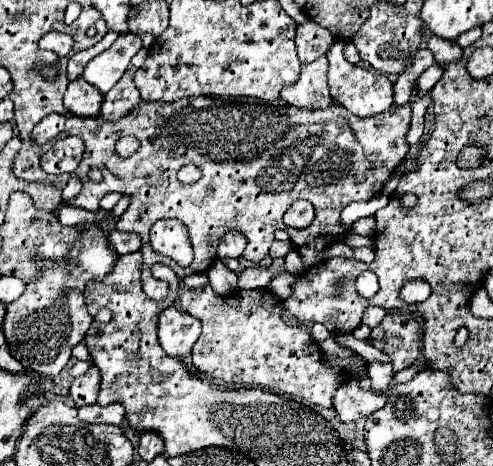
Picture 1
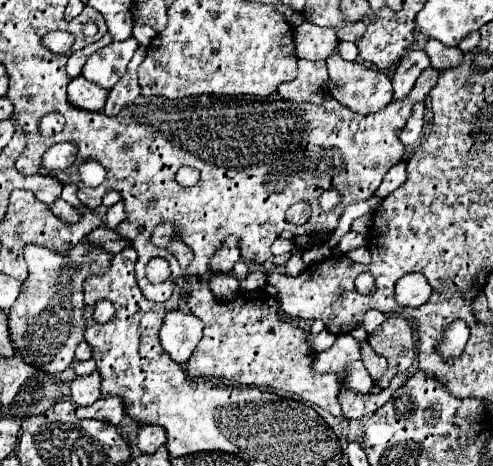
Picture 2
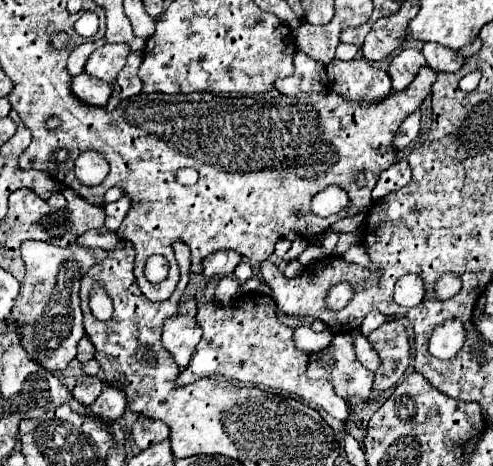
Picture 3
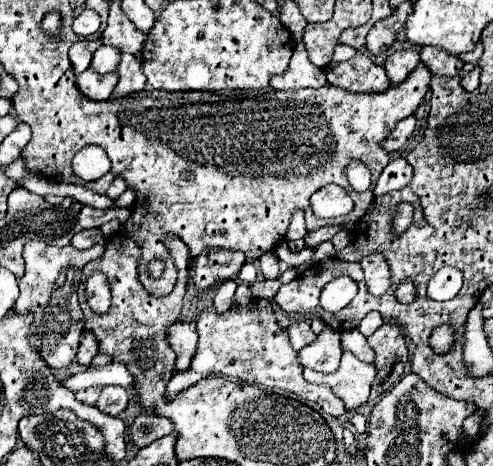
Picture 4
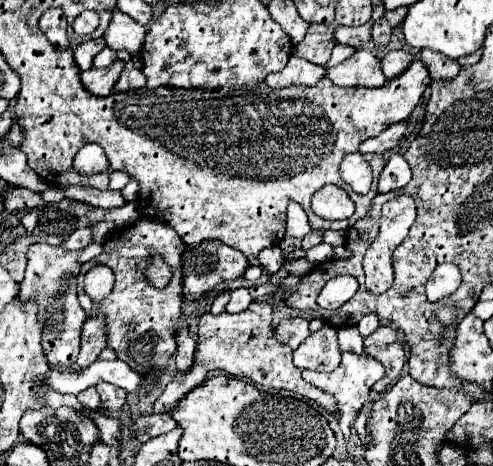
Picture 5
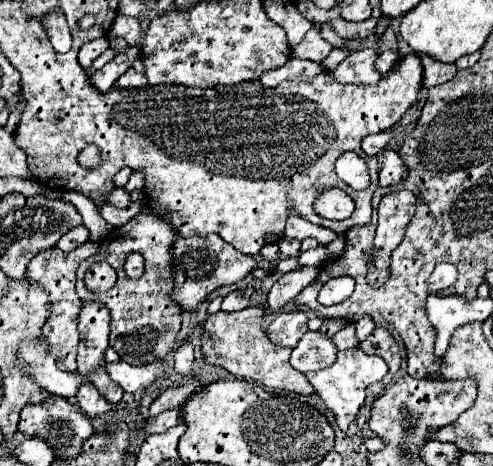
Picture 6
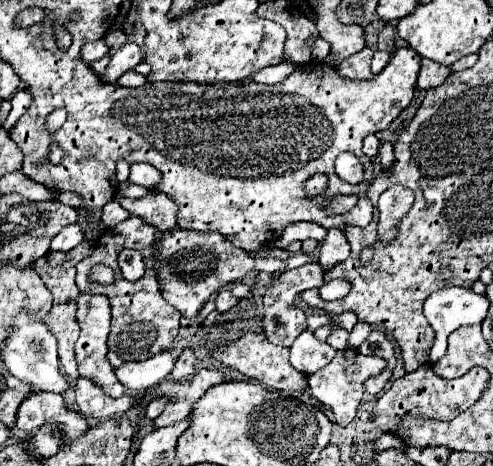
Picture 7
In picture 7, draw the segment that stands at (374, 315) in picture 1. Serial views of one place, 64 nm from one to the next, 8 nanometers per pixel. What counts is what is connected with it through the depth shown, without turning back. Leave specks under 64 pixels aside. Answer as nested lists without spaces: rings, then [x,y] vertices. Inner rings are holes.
[[[358,322],[356,326],[354,326],[354,330],[350,332],[350,338],[348,338],[348,346],[350,348],[360,348],[360,344],[368,338],[368,334],[370,334],[370,326],[368,324],[364,324],[364,322]]]

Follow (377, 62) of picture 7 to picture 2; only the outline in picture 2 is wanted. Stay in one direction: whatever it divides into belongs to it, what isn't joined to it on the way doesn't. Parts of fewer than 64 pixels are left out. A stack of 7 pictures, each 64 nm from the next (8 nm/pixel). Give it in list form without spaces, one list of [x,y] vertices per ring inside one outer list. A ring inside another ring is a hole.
[[[408,50],[400,64],[396,64],[392,74],[392,86],[394,86],[394,98],[404,98],[412,90],[416,78],[424,68],[430,66],[430,60],[424,50]]]

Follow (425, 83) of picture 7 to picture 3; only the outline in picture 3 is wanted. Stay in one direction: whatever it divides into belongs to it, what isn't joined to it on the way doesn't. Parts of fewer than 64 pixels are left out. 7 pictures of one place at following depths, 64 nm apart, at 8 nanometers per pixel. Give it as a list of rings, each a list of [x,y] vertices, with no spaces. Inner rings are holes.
[[[424,44],[422,54],[434,72],[458,72],[464,64],[460,52],[452,52],[440,44]]]

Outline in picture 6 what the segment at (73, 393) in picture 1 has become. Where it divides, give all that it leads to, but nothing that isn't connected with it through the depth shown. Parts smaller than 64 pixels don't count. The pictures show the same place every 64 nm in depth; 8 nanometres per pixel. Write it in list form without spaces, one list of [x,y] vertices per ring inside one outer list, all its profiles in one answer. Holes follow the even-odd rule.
[[[90,382],[80,386],[80,390],[78,390],[78,394],[76,394],[76,400],[78,400],[80,410],[82,410],[84,414],[88,414],[90,418],[102,416],[102,414],[114,410],[114,408],[110,408],[108,400],[106,400],[106,398],[96,390],[96,386],[90,384]]]

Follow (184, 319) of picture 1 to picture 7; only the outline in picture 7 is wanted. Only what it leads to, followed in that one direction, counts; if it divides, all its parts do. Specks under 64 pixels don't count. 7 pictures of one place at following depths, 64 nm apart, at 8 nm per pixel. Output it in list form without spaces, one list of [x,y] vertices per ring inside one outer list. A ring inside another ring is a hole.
[[[190,348],[182,350],[174,370],[172,370],[172,378],[174,380],[186,380],[194,374],[194,364],[196,364],[196,358],[194,358],[194,352]]]

